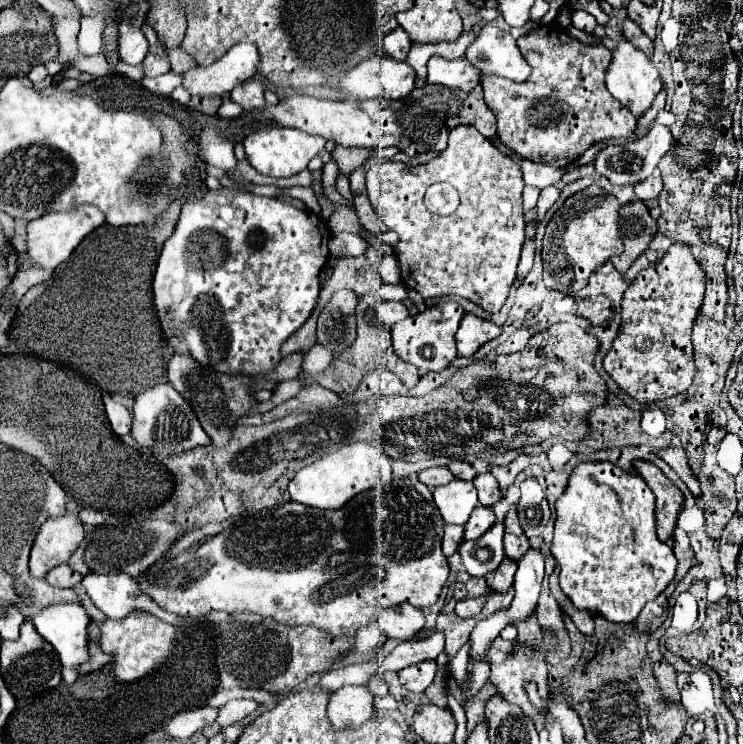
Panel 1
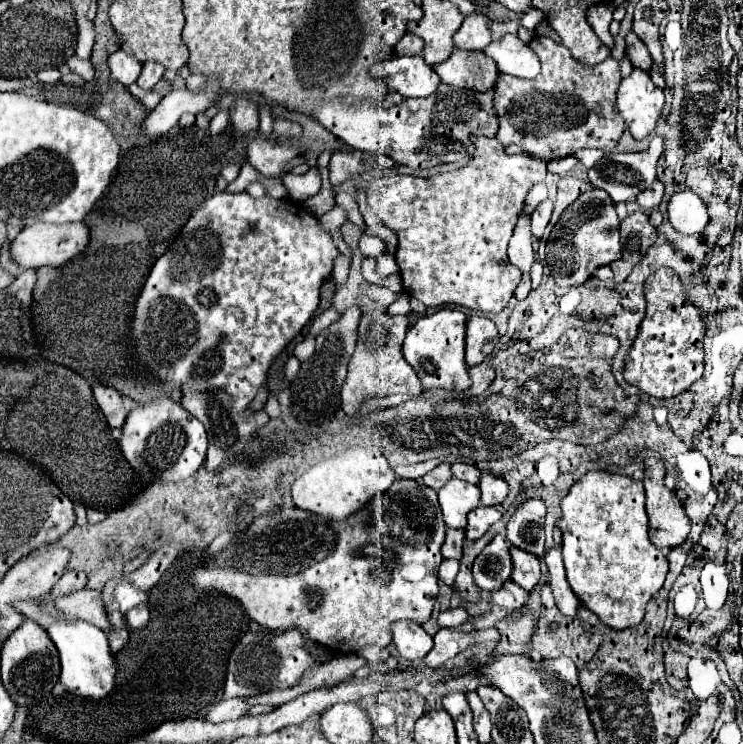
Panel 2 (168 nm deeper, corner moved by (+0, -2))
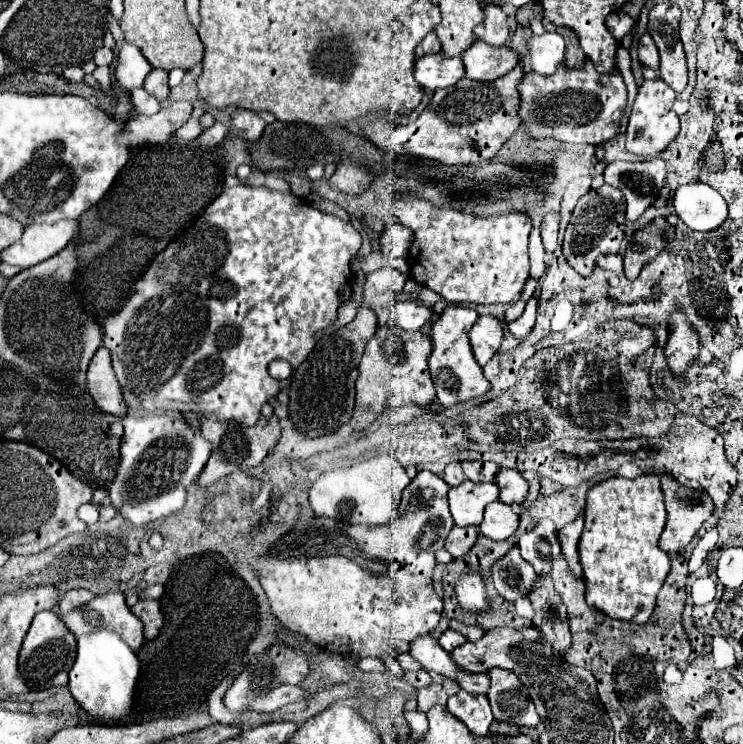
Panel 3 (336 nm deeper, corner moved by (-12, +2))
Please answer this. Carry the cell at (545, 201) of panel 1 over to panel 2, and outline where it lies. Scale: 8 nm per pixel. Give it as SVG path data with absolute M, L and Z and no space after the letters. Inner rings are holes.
M546 199L544 203L540 203L540 205L536 207L536 211L534 211L534 215L532 215L532 235L534 235L536 239L542 237L546 225L548 225L548 221L550 221L550 215L552 215L552 201Z

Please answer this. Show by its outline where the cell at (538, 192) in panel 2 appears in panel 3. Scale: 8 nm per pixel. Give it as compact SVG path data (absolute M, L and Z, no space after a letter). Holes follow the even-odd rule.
M534 227L530 233L530 277L532 279L540 279L544 275L544 245L542 245L542 237L540 237L540 229Z

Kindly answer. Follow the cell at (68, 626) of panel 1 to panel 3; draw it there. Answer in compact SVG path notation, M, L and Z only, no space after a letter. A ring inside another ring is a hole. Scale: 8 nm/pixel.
M98 629L92 633L84 633L76 637L78 649L76 649L76 661L74 667L70 669L70 693L78 701L78 705L106 721L120 721L130 715L132 711L132 695L140 671L140 663L134 655L134 651L126 645L126 641L118 635L112 633L110 629Z

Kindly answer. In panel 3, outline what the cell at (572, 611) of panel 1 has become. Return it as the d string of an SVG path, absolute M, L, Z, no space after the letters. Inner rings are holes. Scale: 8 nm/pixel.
M580 515L574 523L568 523L558 533L558 543L560 543L562 555L566 557L566 563L578 581L582 581L582 567L578 561L578 539L580 539L582 527L584 527L584 517Z

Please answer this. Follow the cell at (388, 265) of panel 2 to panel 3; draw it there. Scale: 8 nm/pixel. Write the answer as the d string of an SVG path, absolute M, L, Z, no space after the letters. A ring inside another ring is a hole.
M384 267L374 273L368 273L364 283L364 303L372 309L392 305L396 293L404 287L406 281L408 275L394 267Z

